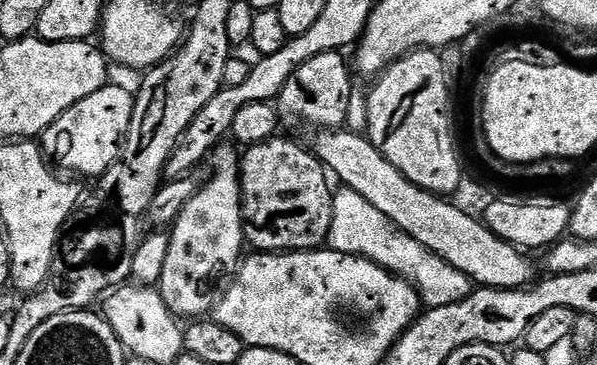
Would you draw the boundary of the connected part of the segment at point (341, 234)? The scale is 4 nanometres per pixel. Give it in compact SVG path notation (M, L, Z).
M341 188L333 195L328 245L344 254L371 260L398 278L406 278L421 295L422 303L429 308L447 308L447 304L459 304L475 289L473 279L459 272L459 268L451 268L451 264L435 256L435 252L423 248L419 240L404 234L394 222L383 216L383 212L379 212L379 208L375 208L375 204L363 200L363 196L354 190Z

